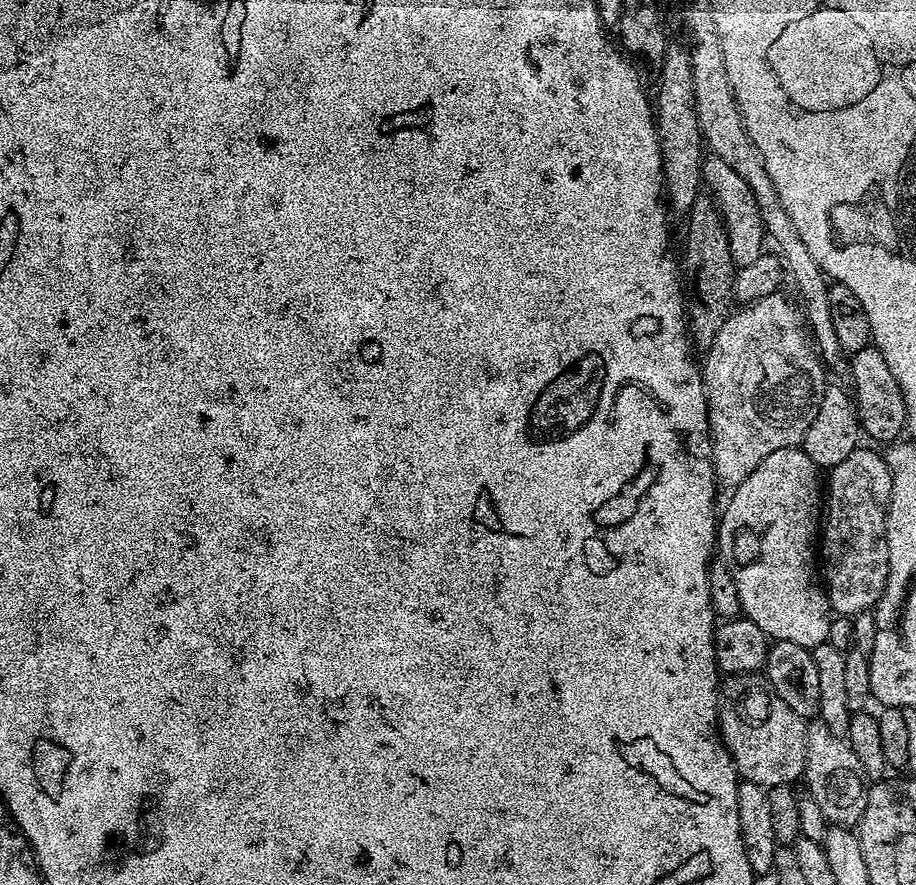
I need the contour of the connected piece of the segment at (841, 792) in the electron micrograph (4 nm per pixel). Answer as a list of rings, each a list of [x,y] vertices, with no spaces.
[[[818,716],[809,719],[805,728],[807,746],[804,782],[808,784],[809,795],[820,805],[820,810],[827,819],[842,824],[850,822],[848,820],[852,818],[858,820],[863,816],[867,791],[857,756],[847,741],[835,738]]]

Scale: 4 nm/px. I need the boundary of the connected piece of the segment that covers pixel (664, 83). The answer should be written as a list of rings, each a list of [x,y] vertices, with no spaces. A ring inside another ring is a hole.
[[[676,46],[669,47],[660,68],[660,97],[655,97],[654,119],[656,135],[660,137],[660,170],[662,188],[667,203],[681,214],[692,210],[692,204],[702,192],[700,165],[704,156],[702,133],[696,115],[694,78],[692,77],[692,57]]]

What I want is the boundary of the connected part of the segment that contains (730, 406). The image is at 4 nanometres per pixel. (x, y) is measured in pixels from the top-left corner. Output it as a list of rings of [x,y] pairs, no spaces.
[[[772,293],[743,307],[740,313],[729,315],[728,321],[714,338],[714,346],[710,346],[703,360],[704,393],[708,399],[708,434],[712,437],[712,468],[716,472],[717,485],[724,487],[725,484],[725,489],[731,490],[750,478],[750,474],[758,470],[758,462],[762,462],[762,458],[770,458],[774,450],[803,445],[804,435],[817,406],[812,397],[815,379],[822,371],[814,367],[816,361],[804,348],[790,302],[776,300]]]

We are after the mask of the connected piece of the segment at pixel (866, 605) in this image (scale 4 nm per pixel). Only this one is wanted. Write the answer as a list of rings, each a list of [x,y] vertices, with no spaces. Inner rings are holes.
[[[857,447],[826,476],[826,519],[818,556],[826,585],[829,609],[836,616],[854,618],[875,609],[888,577],[888,543],[884,514],[892,489],[892,475],[883,455]]]

